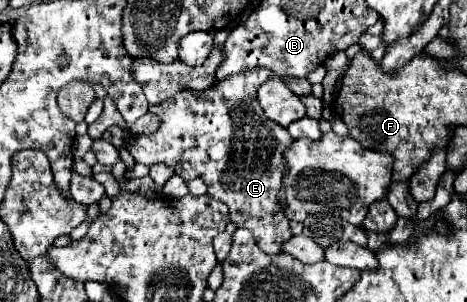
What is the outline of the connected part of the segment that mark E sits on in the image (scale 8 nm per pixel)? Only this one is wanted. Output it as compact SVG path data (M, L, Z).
M256 68L248 72L234 74L230 78L224 78L220 84L214 84L204 92L204 98L194 98L194 92L182 90L174 98L164 100L162 104L150 106L150 112L154 112L160 118L160 128L152 134L138 134L130 136L126 140L126 148L134 156L136 162L154 166L154 164L166 164L174 170L174 174L182 176L184 180L194 180L196 176L202 178L208 186L208 194L220 202L224 202L230 210L230 220L236 226L242 226L252 232L256 238L256 244L266 254L278 254L282 252L282 244L292 236L288 218L282 212L278 190L282 182L282 170L284 170L284 158L282 152L290 148L294 138L288 134L286 128L272 122L260 108L256 100L256 90L272 76L266 68Z

